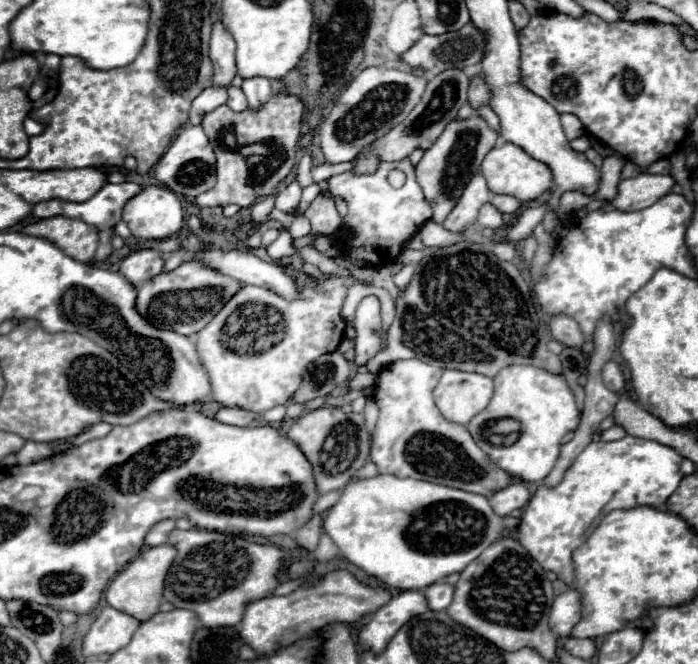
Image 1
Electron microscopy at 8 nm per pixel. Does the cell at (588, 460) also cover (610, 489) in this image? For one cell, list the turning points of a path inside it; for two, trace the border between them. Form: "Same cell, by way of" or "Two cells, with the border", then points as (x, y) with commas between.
Same cell, by way of (598, 475)

